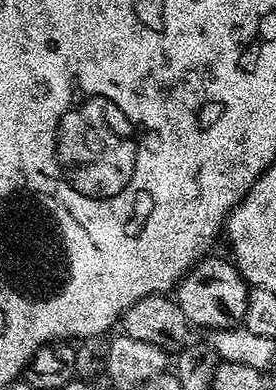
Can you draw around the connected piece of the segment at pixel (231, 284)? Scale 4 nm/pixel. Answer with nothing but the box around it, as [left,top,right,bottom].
[177,257,249,328]

